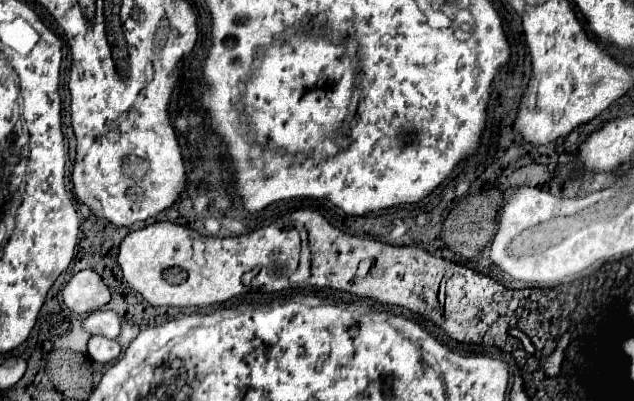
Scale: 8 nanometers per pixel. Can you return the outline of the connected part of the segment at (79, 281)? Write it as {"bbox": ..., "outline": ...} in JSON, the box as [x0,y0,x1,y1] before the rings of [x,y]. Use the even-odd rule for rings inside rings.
{"bbox":[61,270,111,314],"outline":[[[93,270],[77,272],[67,286],[61,290],[63,302],[71,312],[87,314],[103,308],[111,300],[111,292],[101,280],[101,276]]]}

